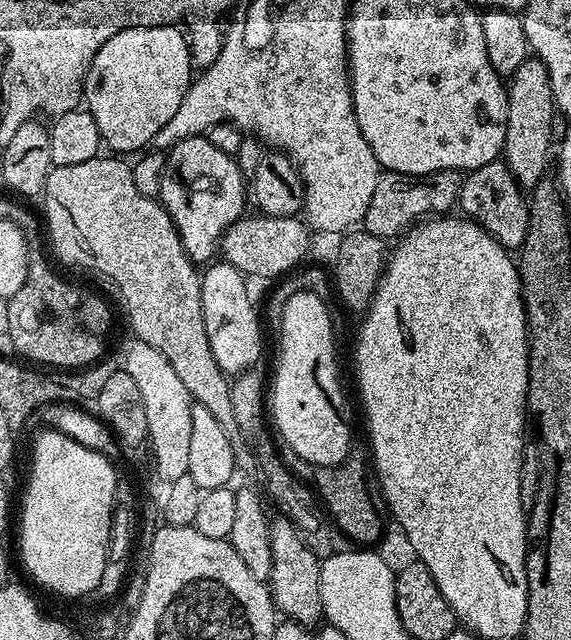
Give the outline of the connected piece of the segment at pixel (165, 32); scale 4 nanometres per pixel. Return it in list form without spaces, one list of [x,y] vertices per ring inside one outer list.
[[[180,26],[123,29],[123,33],[115,33],[115,37],[95,53],[85,75],[83,103],[99,129],[102,144],[113,150],[110,152],[137,151],[140,147],[148,148],[155,133],[159,133],[159,129],[179,113],[179,105],[183,105],[183,97],[194,78],[191,44]]]

